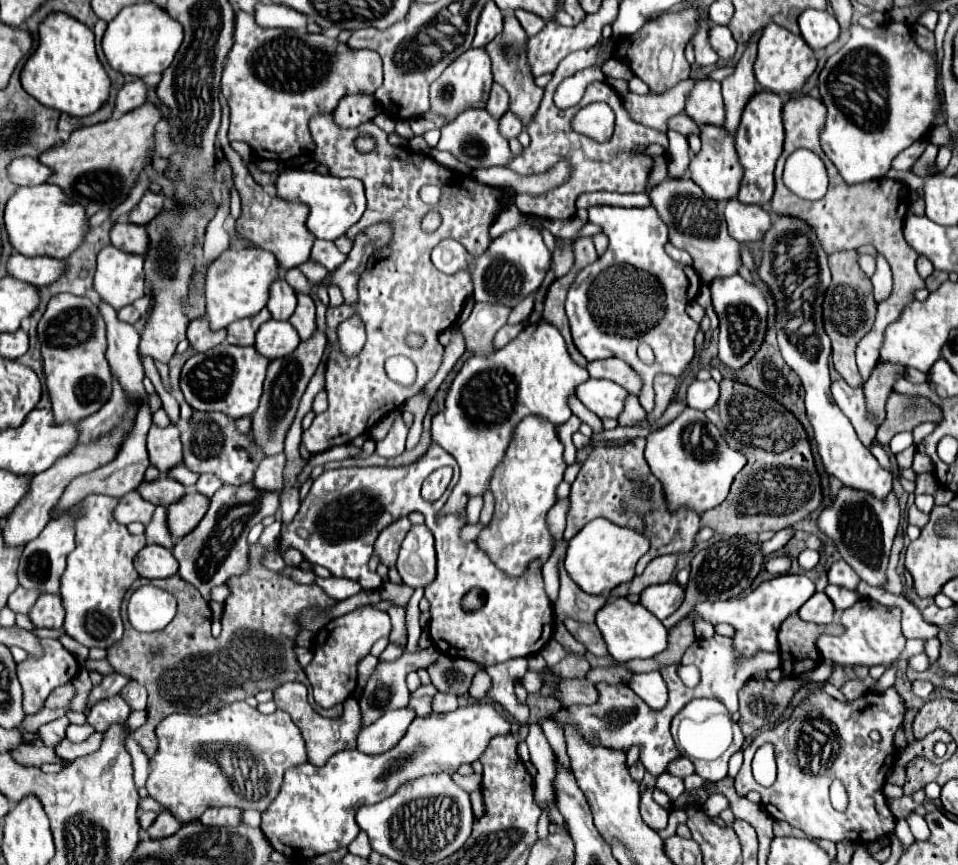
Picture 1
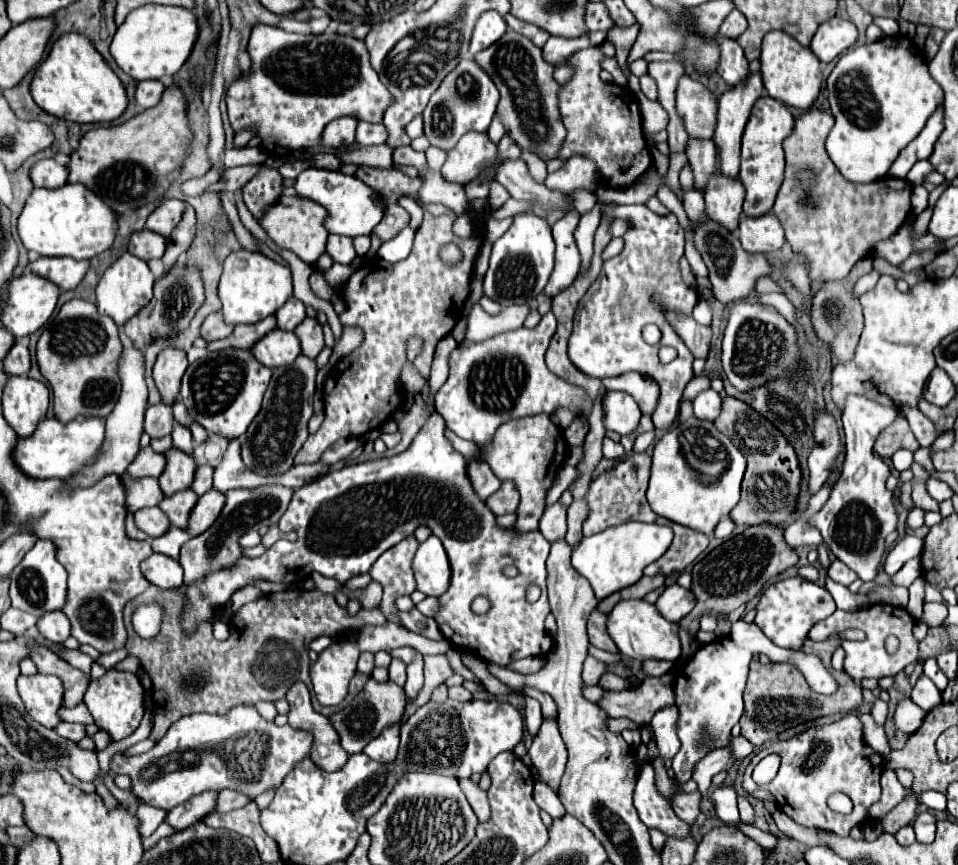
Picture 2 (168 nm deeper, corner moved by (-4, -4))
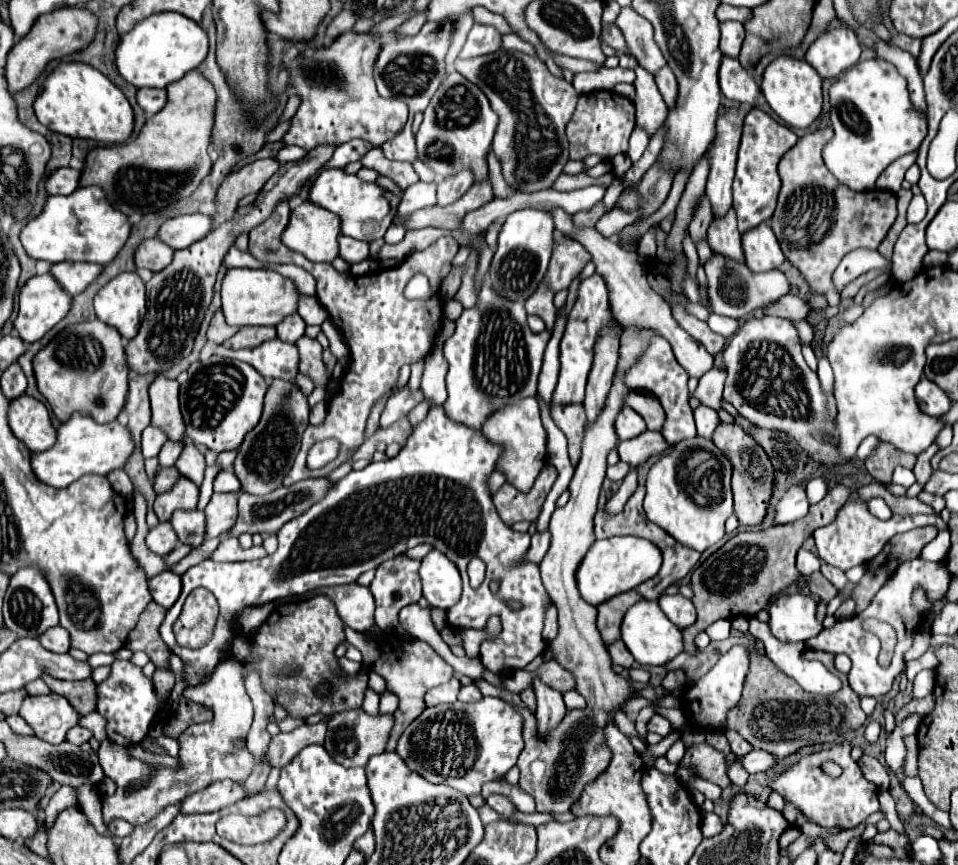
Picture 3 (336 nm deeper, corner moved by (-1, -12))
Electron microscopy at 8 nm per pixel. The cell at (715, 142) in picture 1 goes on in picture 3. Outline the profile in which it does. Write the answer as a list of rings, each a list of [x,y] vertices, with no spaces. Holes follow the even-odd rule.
[[[728,210],[728,214],[720,220],[714,220],[708,228],[708,244],[714,254],[732,258],[736,262],[744,262],[744,250],[740,242],[740,232],[736,228],[736,212]]]

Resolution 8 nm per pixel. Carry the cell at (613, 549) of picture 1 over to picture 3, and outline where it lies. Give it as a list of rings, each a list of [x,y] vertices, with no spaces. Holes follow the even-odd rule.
[[[612,536],[606,540],[596,540],[578,568],[578,574],[576,574],[578,590],[588,604],[598,606],[610,600],[612,596],[634,590],[648,578],[654,578],[660,570],[660,564],[662,564],[660,550],[646,538]]]

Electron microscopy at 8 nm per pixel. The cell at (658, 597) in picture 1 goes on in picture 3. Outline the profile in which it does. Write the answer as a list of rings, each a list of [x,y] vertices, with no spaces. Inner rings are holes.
[[[676,594],[676,596],[662,596],[660,598],[660,608],[670,618],[670,622],[674,622],[680,630],[684,630],[684,628],[688,628],[690,624],[696,622],[694,604],[688,598],[680,596],[680,594]]]

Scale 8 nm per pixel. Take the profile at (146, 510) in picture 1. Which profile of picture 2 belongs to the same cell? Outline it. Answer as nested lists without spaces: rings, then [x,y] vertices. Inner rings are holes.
[[[153,506],[153,508],[141,508],[141,510],[137,510],[133,514],[133,518],[135,518],[137,528],[141,528],[151,538],[157,538],[157,536],[165,534],[167,528],[169,528],[169,518],[157,506]]]

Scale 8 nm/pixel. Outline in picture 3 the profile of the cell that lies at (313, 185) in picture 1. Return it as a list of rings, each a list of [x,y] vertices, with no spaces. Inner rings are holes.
[[[330,168],[320,172],[320,176],[316,178],[310,190],[310,200],[342,218],[342,234],[356,240],[372,242],[386,234],[402,198],[384,190],[378,184],[370,184],[354,174],[346,174],[342,168]]]

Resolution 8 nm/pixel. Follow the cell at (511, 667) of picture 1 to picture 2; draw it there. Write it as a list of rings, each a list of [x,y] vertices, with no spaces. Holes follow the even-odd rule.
[[[523,658],[523,660],[515,660],[511,662],[511,670],[515,672],[521,672],[521,674],[533,674],[533,672],[539,672],[541,670],[541,658]]]

